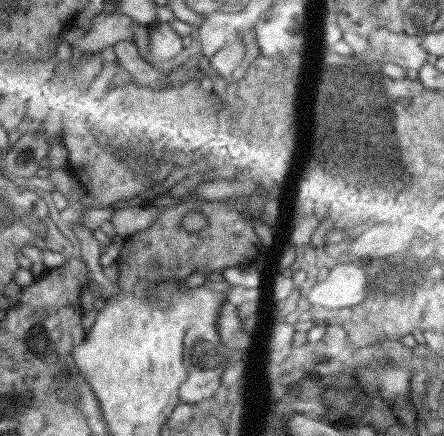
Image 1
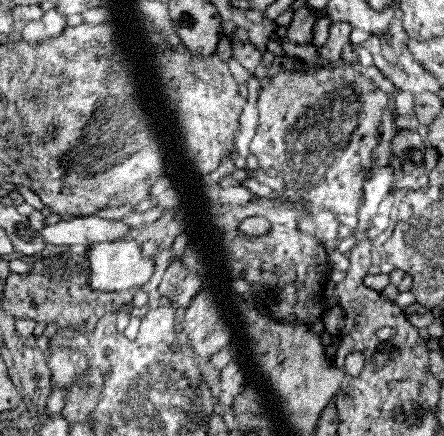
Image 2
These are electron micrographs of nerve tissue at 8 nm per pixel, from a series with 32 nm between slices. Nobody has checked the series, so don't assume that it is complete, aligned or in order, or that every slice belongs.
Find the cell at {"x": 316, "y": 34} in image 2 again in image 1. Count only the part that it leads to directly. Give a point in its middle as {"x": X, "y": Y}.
{"x": 140, "y": 38}

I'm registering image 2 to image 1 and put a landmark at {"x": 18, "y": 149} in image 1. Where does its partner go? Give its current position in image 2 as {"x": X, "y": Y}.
{"x": 419, "y": 143}

